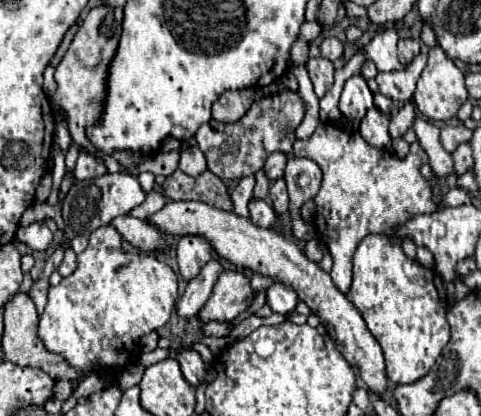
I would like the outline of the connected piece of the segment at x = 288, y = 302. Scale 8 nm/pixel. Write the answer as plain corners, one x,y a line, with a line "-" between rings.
275,283
267,289
267,305
275,313
291,313
299,303
299,297
293,287
287,287
283,283

